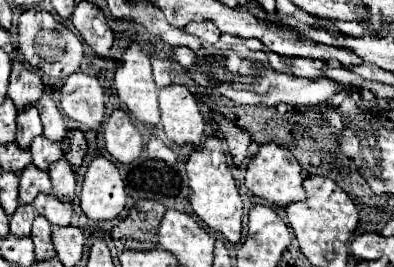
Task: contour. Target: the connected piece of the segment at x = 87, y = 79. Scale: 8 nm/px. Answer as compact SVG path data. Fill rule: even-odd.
M75 72L71 74L61 88L61 110L71 118L83 124L87 130L99 130L105 118L105 92L97 78Z

